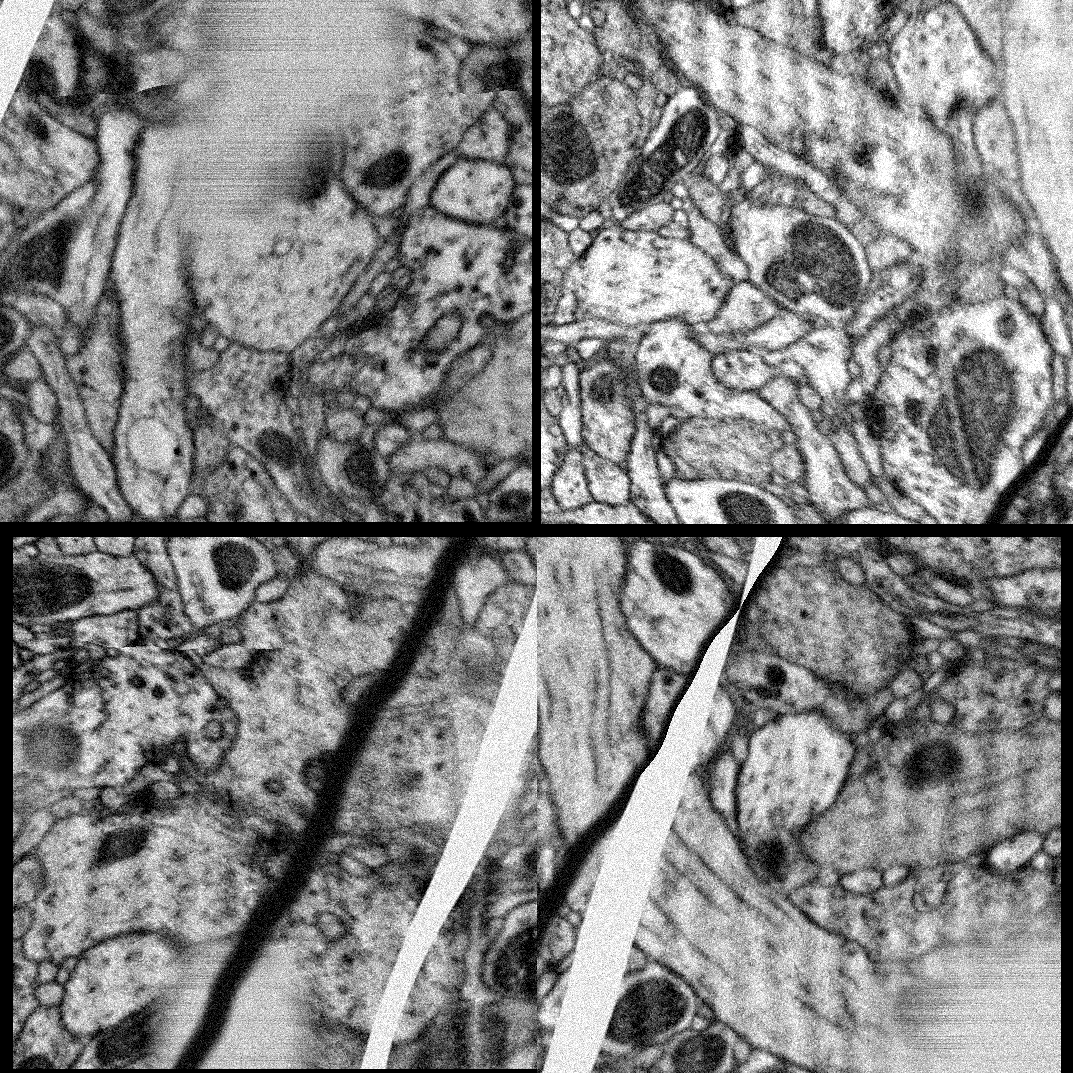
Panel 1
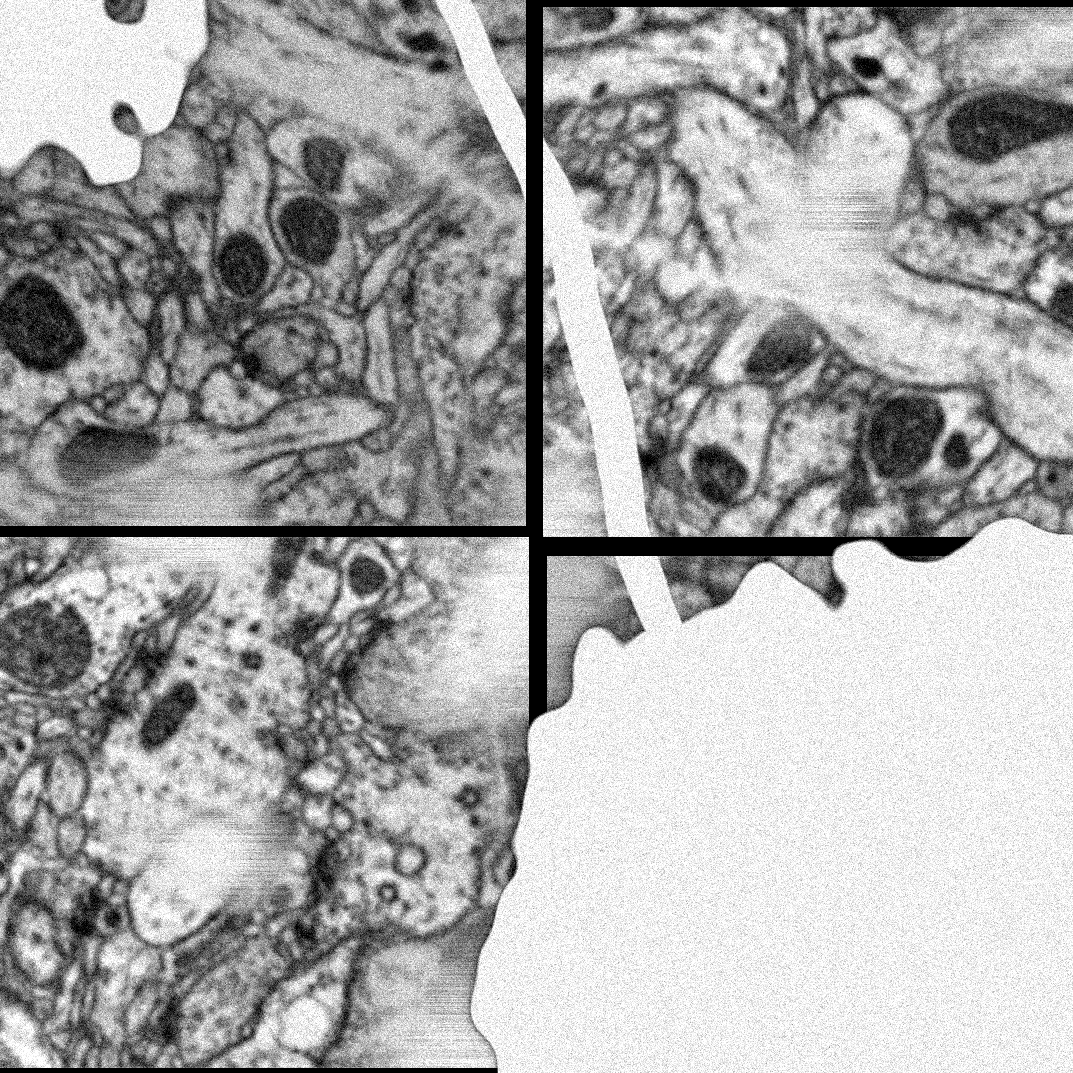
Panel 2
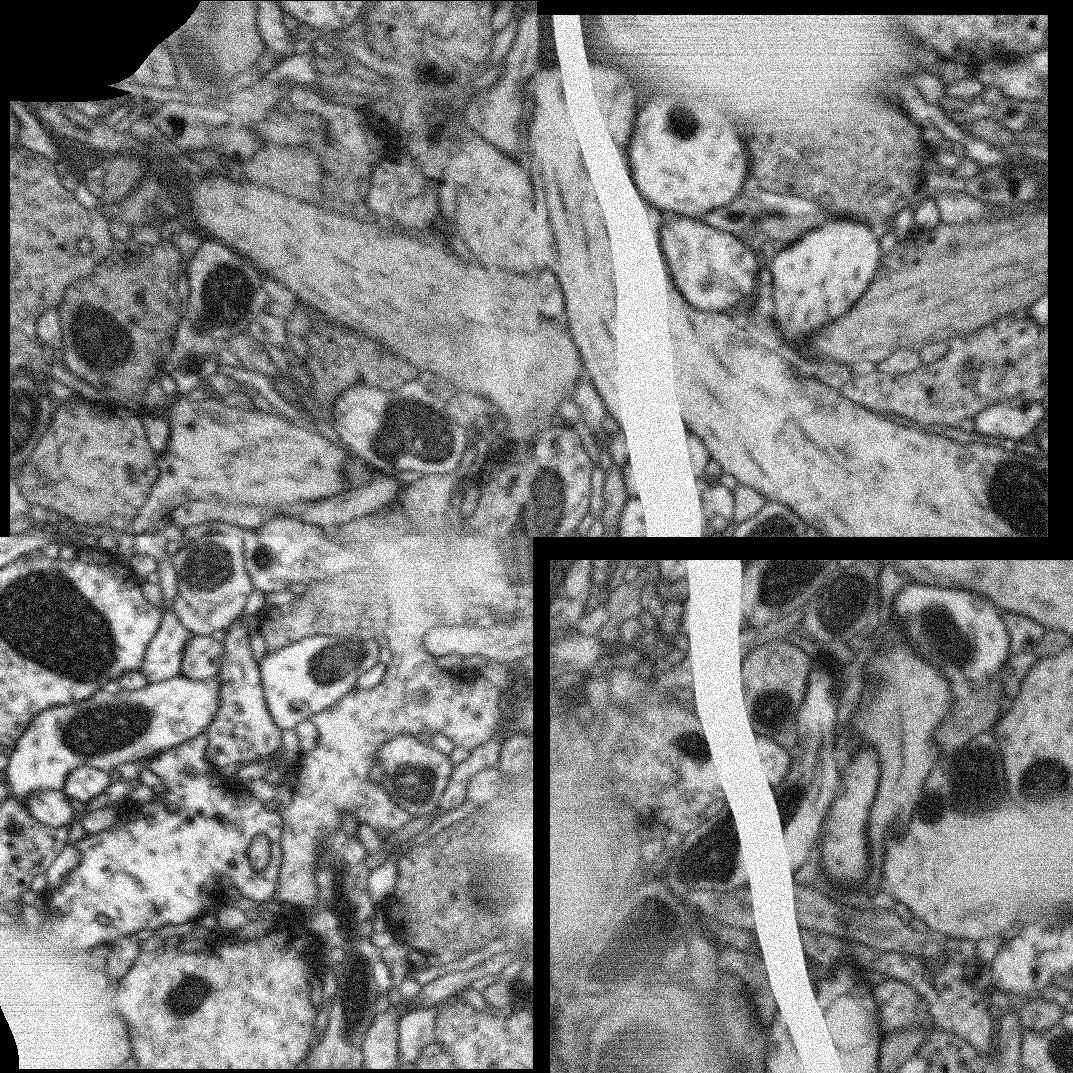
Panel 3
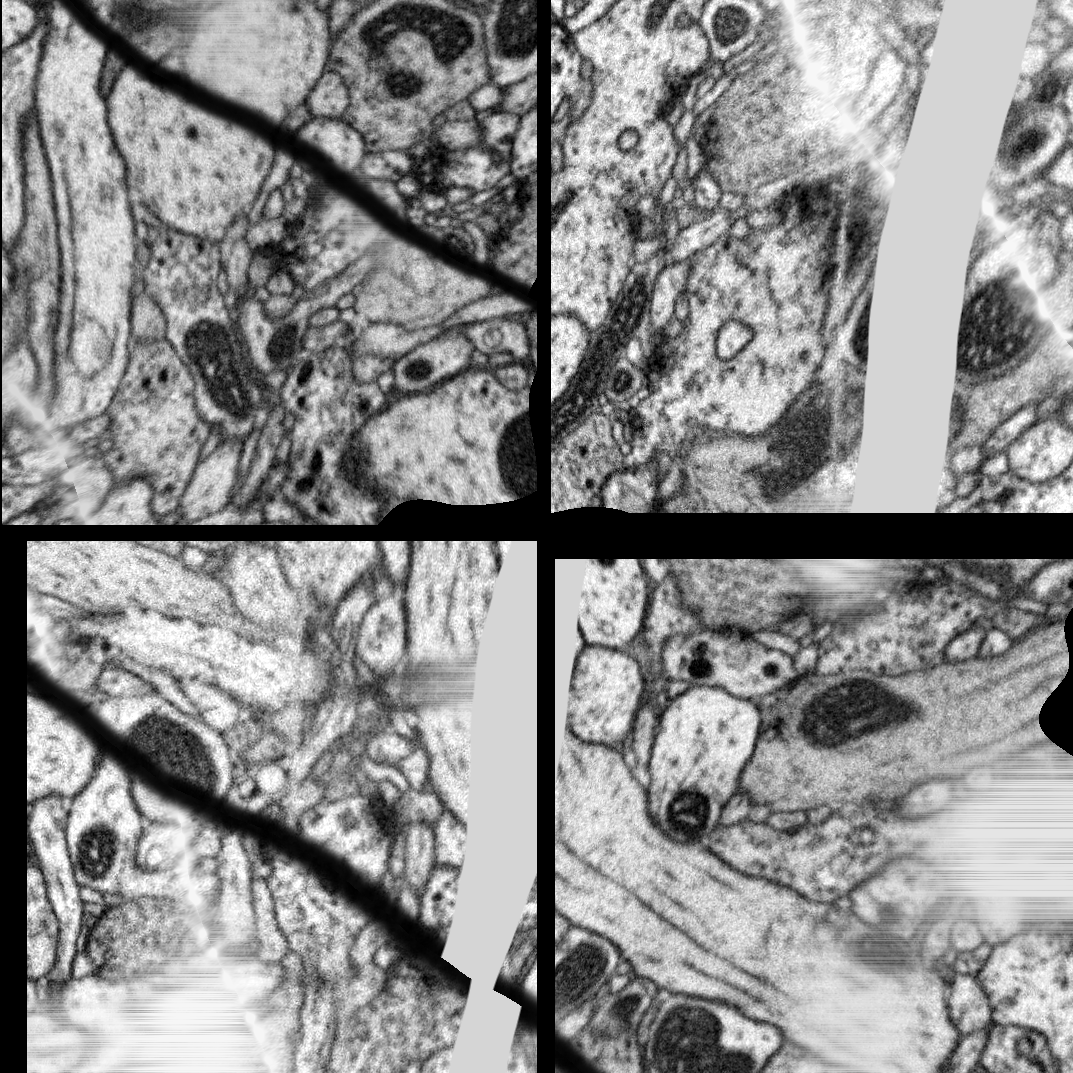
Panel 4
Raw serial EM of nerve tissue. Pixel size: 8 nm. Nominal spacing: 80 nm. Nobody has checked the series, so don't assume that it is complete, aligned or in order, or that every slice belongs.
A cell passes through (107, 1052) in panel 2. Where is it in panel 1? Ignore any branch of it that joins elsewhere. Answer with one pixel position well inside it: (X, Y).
(45, 1047)

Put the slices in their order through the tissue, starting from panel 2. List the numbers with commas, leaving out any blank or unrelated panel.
2, 4, 1, 3

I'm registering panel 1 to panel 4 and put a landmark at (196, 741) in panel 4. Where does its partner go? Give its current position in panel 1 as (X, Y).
(835, 241)

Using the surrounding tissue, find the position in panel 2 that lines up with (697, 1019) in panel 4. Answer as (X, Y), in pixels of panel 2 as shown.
(919, 417)

